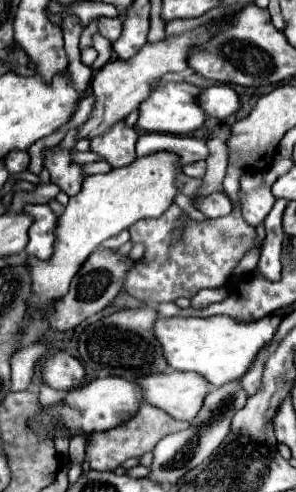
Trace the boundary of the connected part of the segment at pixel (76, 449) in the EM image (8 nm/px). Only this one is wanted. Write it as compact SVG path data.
M73 436L73 438L71 438L71 446L69 446L69 456L71 456L71 458L77 458L79 462L83 462L85 440L87 440L87 436Z

